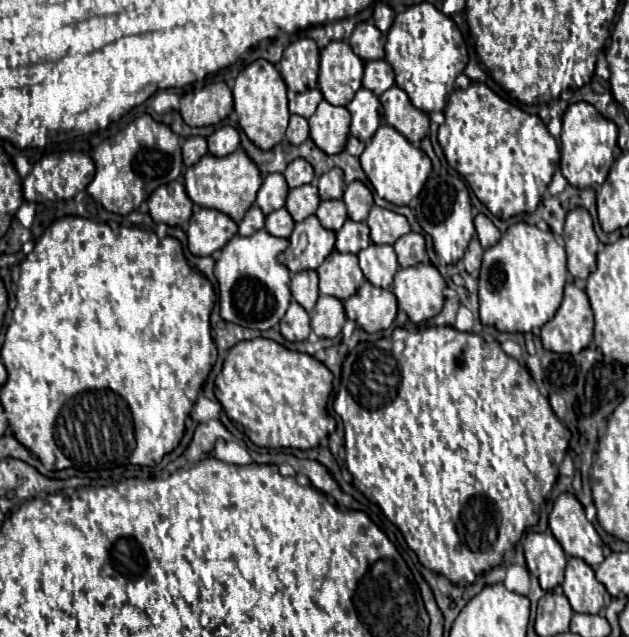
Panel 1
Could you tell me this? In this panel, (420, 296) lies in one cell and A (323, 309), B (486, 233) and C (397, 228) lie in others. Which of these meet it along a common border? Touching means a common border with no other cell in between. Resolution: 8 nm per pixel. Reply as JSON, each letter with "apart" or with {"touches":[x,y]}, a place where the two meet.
{"A":"apart","B":"apart","C":"apart"}

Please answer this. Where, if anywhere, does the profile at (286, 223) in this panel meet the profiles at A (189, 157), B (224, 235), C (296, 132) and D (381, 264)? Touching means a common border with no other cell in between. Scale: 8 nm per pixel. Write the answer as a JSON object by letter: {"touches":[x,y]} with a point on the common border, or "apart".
{"A":"apart","B":"apart","C":"apart","D":"apart"}

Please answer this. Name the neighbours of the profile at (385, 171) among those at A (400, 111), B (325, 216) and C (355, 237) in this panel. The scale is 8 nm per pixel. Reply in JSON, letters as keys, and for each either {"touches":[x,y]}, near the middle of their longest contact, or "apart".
{"A":{"touches":[401,134]},"B":"apart","C":"apart"}

